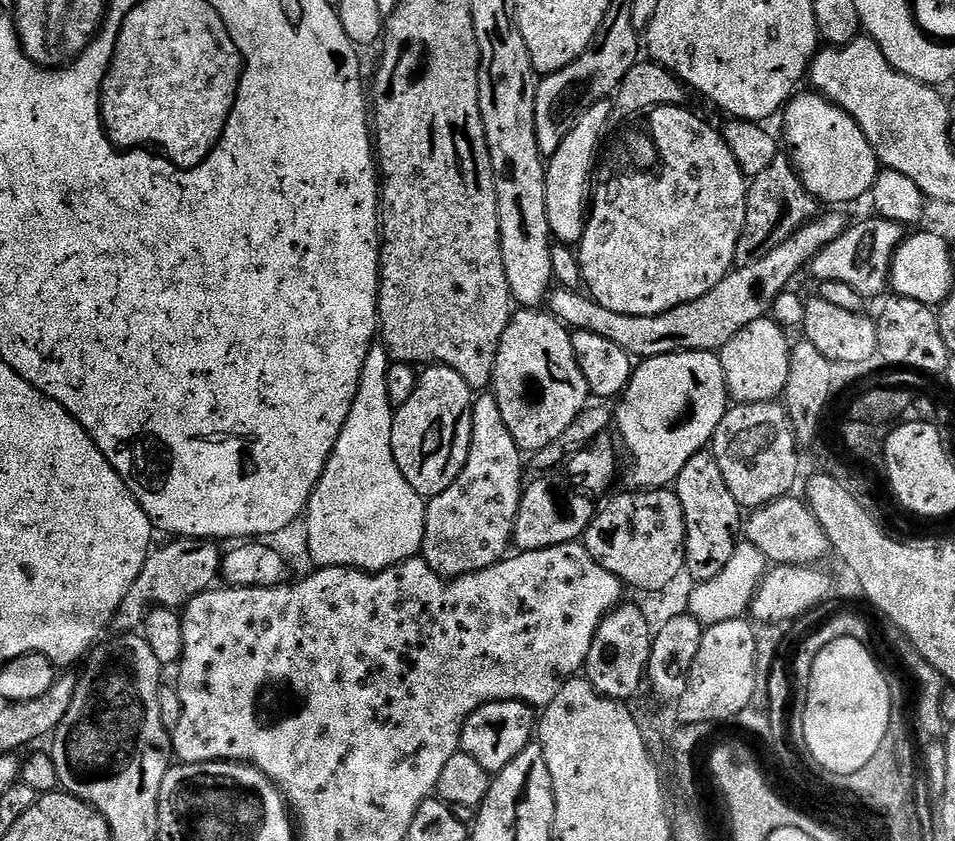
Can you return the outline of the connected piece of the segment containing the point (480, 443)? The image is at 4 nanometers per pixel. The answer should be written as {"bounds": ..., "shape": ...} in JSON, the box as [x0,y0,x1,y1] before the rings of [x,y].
{"bounds":[422,395,526,576],"shape":[[[477,395],[472,405],[472,437],[466,466],[462,466],[458,478],[449,488],[442,490],[442,494],[431,497],[426,504],[422,558],[439,576],[466,576],[471,572],[486,570],[509,555],[518,506],[526,487],[524,464],[520,459],[521,450],[514,442],[510,430],[506,430],[506,422],[502,422],[502,410],[498,410],[495,395]]]}

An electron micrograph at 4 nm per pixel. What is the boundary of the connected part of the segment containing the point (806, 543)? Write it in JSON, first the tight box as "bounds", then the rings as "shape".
{"bounds":[746,494,832,566],"shape":[[[789,494],[783,496],[780,500],[775,500],[772,504],[767,504],[765,508],[757,508],[751,513],[752,516],[746,520],[746,540],[747,543],[754,545],[760,552],[761,557],[768,556],[773,561],[773,565],[794,564],[797,566],[816,566],[821,562],[827,561],[832,552],[832,543],[826,538],[826,534],[822,530],[822,526],[818,522],[818,518],[814,518],[814,514],[808,509],[807,503],[803,499],[795,500],[795,495]]]}

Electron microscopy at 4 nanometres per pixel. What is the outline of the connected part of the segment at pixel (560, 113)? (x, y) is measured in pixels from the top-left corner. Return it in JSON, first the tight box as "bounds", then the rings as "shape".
{"bounds":[536,31,642,158],"shape":[[[635,31],[620,32],[608,40],[608,48],[587,48],[570,66],[543,77],[536,86],[536,133],[541,156],[547,158],[562,146],[566,134],[578,126],[582,114],[599,100],[608,100],[642,56],[642,41]]]}

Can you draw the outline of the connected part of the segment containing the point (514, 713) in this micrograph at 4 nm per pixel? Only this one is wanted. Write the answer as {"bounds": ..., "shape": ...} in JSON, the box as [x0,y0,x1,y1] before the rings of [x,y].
{"bounds":[460,700,538,774],"shape":[[[503,700],[483,704],[470,718],[466,718],[464,729],[460,735],[462,751],[470,754],[478,766],[482,766],[489,774],[501,772],[526,746],[533,743],[534,733],[538,728],[538,716],[533,705],[523,704],[520,700]]]}

